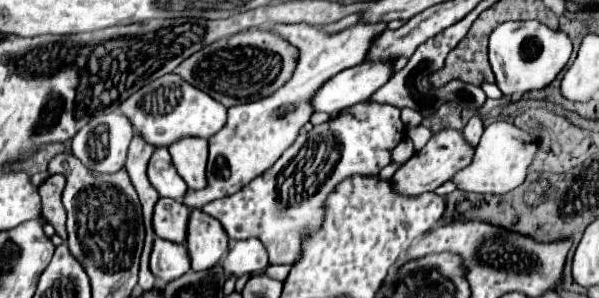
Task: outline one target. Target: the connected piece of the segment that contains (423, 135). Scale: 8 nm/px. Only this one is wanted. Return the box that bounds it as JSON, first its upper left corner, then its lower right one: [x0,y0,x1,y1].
[407,124,432,152]

